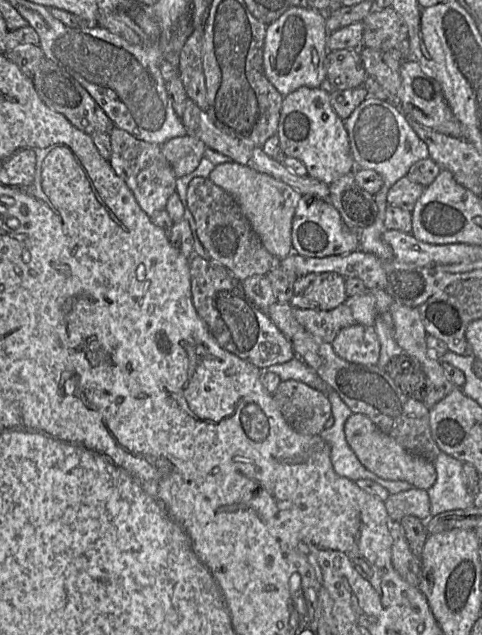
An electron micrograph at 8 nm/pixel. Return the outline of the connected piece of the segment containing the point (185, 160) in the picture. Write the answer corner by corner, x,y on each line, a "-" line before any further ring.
190,135
172,138
161,145
161,151
172,166
177,179
198,167
206,149
207,146
202,140

